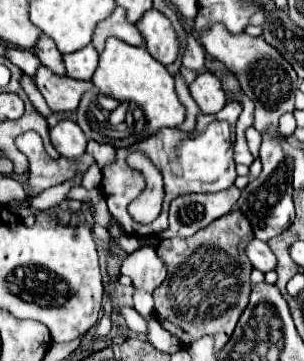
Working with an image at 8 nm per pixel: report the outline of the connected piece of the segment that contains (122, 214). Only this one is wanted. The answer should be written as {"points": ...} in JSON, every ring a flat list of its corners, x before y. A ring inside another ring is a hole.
{"points":[[117,148,117,160,103,168,101,190,111,216,123,226,127,234,135,234,139,224,129,216,127,206,145,190,145,178,139,170,133,170,125,164,127,152,127,148]]}

